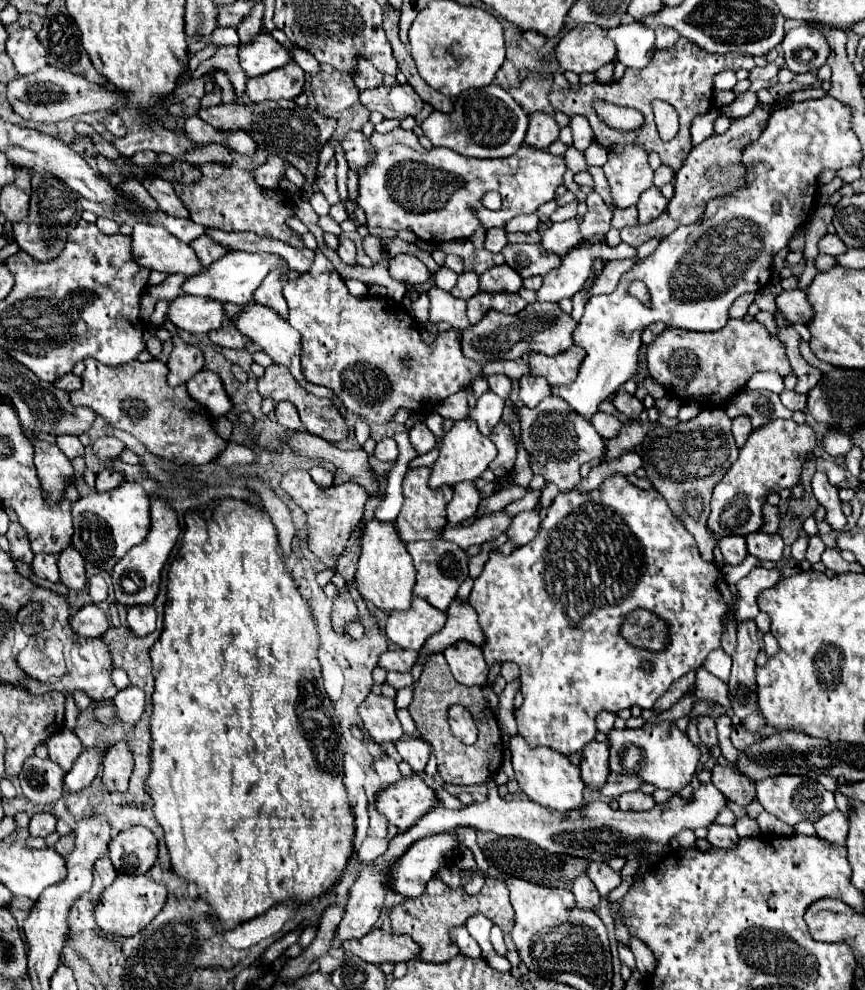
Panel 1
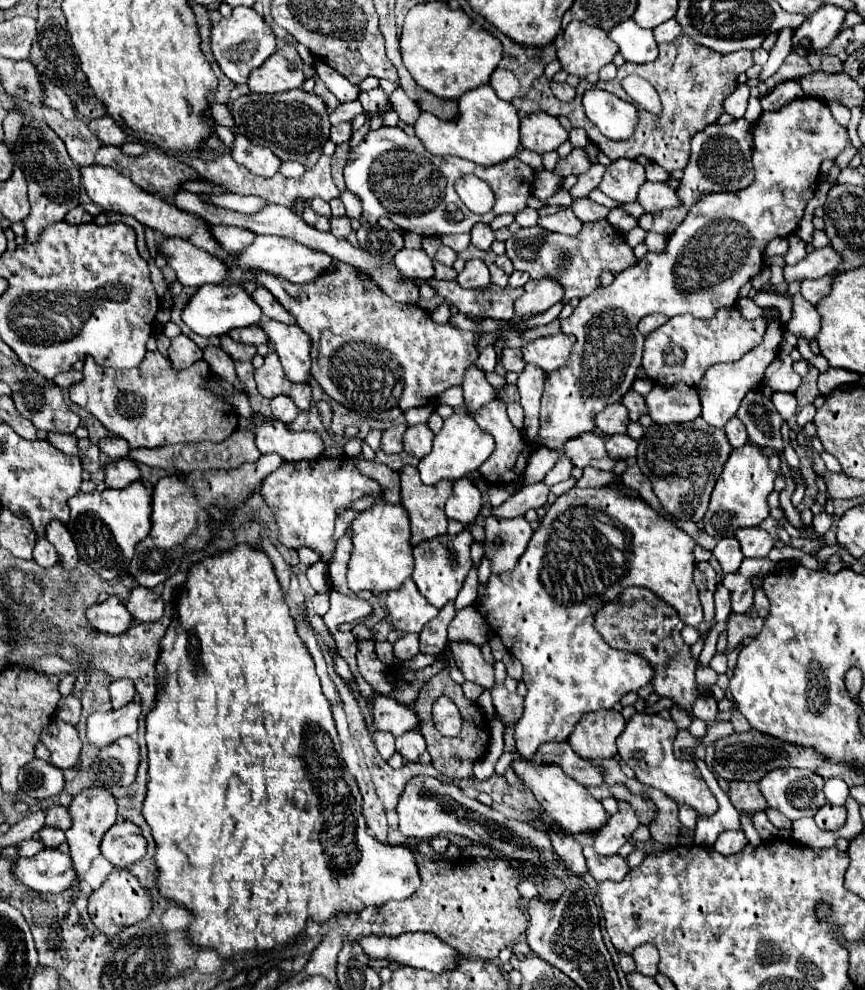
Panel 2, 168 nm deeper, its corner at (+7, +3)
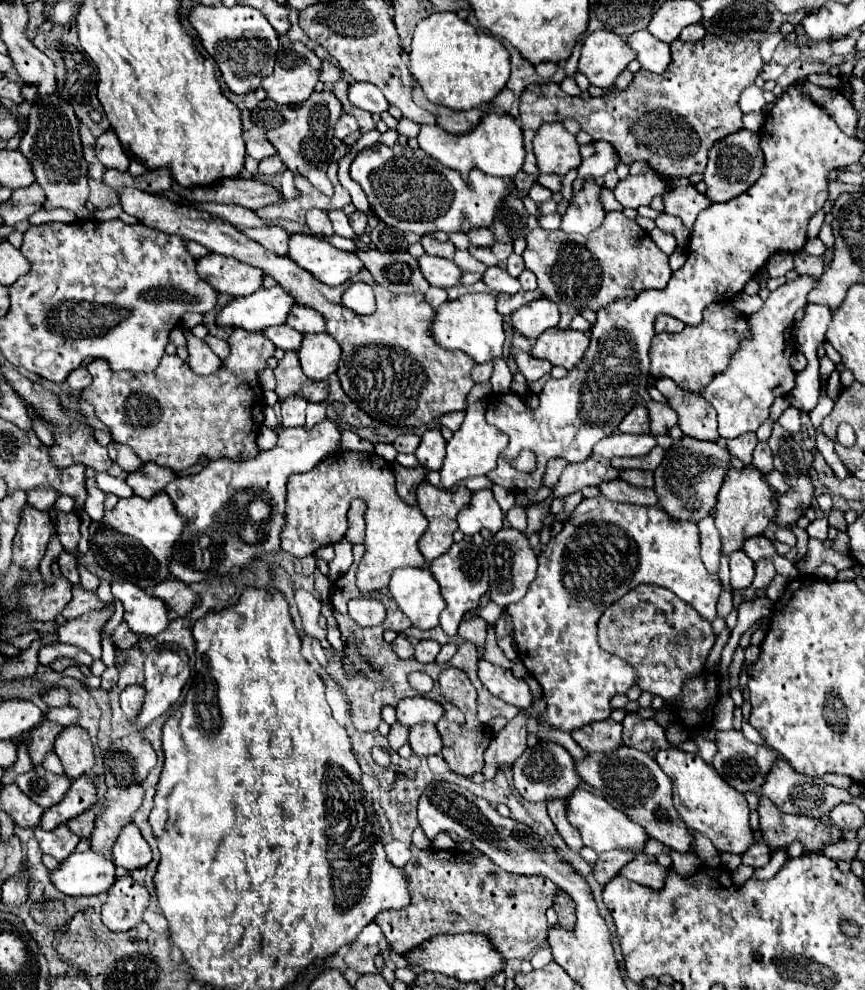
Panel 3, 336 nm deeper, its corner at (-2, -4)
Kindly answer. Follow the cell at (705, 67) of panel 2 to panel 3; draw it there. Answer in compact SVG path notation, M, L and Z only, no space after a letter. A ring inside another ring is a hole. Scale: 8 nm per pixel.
M707 34L699 42L681 42L675 40L671 44L671 64L663 74L651 74L647 70L639 70L635 74L633 84L627 90L611 90L605 96L587 100L573 98L565 94L559 84L545 82L545 84L529 84L523 94L519 96L519 118L523 130L537 132L545 122L557 122L565 118L575 118L591 134L593 140L607 140L617 150L621 162L631 164L635 160L647 162L659 176L663 178L689 178L691 174L703 172L707 166L707 156L711 144L721 140L733 132L743 128L743 112L739 108L739 94L755 84L755 78L761 72L761 54L757 42L737 42L727 44L717 36Z

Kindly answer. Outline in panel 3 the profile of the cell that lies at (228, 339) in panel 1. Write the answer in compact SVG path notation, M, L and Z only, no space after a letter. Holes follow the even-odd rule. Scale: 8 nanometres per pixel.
M281 324L281 326L275 326L275 328L267 328L265 330L265 336L275 342L277 348L283 348L283 350L297 350L301 346L301 340L303 340L303 334L289 328L287 324Z

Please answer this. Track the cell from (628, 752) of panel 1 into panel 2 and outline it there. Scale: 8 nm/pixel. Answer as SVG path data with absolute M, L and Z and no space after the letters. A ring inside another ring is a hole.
M636 713L620 733L616 745L618 745L618 757L622 763L626 763L636 779L644 785L650 785L654 789L664 791L670 799L676 803L688 803L694 807L700 815L712 815L714 809L718 809L718 803L706 783L700 777L700 771L694 763L688 763L684 759L678 759L674 755L674 739L676 739L678 727L674 721L666 721L658 715L650 713Z

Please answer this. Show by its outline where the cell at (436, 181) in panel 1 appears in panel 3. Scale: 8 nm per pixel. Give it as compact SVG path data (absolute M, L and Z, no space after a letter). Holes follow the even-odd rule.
M373 144L359 152L351 164L351 178L363 188L367 194L367 200L371 204L371 210L389 226L395 226L403 232L415 232L415 234L427 234L429 230L443 230L447 234L451 232L467 232L471 228L489 228L491 220L495 218L495 208L499 204L499 196L503 192L511 192L511 184L507 184L501 178L491 178L481 170L471 170L467 178L443 164L439 164L435 158L427 156L421 148L411 146L399 146L393 148L385 144Z

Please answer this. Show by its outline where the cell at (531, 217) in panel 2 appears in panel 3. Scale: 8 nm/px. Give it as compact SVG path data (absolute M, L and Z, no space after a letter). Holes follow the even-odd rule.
M553 212L549 216L541 216L539 218L539 224L545 228L545 230L557 230L561 226L561 214Z

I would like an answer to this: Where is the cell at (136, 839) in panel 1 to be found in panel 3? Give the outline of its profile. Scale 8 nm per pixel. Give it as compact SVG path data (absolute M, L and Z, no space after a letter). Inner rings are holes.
M127 824L119 832L113 844L113 862L127 870L143 868L151 862L151 848L135 824Z

